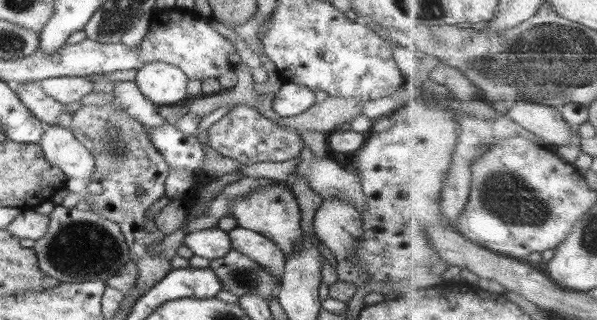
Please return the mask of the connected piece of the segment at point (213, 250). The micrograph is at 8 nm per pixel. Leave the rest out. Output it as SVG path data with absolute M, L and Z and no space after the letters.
M219 228L187 233L184 244L193 252L194 256L208 260L220 259L232 250L228 233Z

